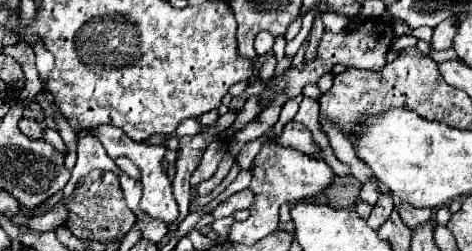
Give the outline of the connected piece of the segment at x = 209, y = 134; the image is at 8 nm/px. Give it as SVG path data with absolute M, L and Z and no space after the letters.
M227 112L225 116L221 116L217 124L203 128L197 136L179 138L181 148L179 148L179 158L175 166L175 178L173 178L173 196L179 206L179 218L173 224L169 224L169 232L175 232L179 222L183 222L185 216L189 214L189 178L193 170L199 166L203 152L219 132L227 130L235 122L235 118L237 118L235 112Z

